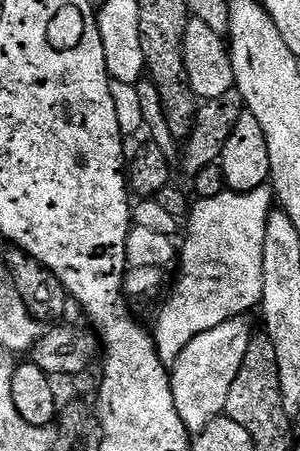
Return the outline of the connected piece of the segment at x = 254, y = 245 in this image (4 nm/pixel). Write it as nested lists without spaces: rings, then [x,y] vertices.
[[[266,185],[245,193],[222,192],[194,202],[189,211],[189,235],[179,249],[182,276],[153,333],[159,358],[168,367],[197,335],[262,304],[265,233],[275,205],[274,190]]]

